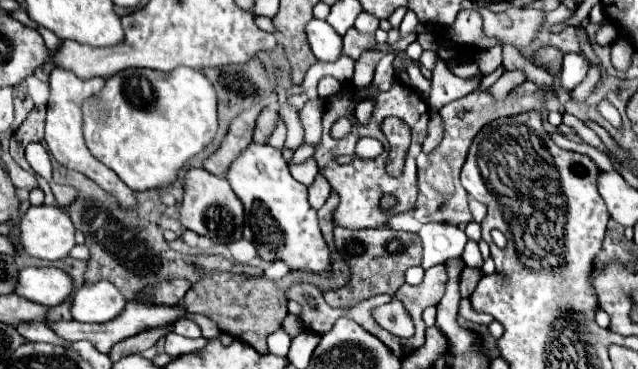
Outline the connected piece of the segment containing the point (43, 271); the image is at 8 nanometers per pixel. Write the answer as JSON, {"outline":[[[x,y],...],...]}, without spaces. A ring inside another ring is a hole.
{"outline":[[[22,268],[18,272],[18,296],[42,306],[56,306],[72,294],[72,280],[58,268]]]}

